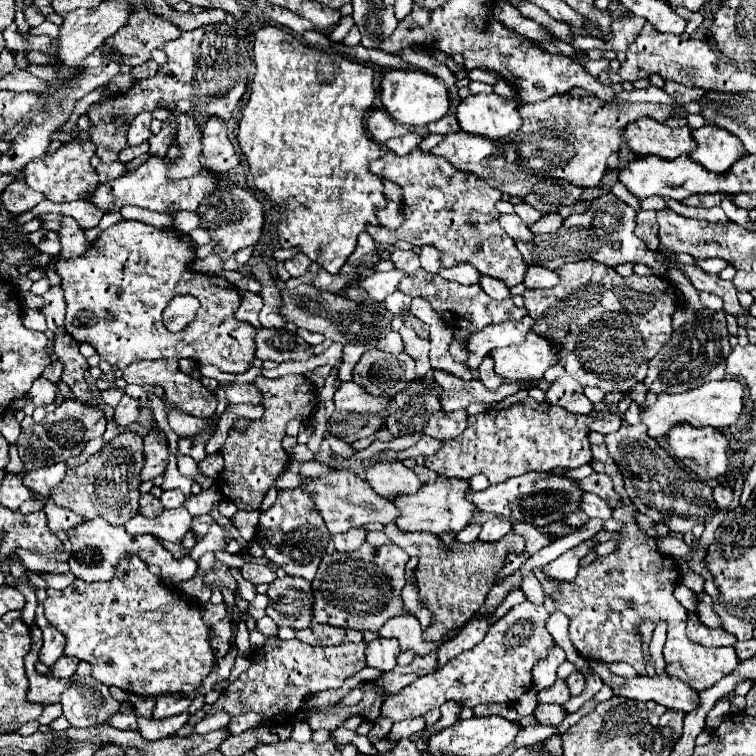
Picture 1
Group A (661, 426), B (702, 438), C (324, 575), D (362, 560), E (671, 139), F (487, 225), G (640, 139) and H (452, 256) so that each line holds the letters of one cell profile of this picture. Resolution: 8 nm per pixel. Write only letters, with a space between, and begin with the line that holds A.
A
B
C D
E G
F H

